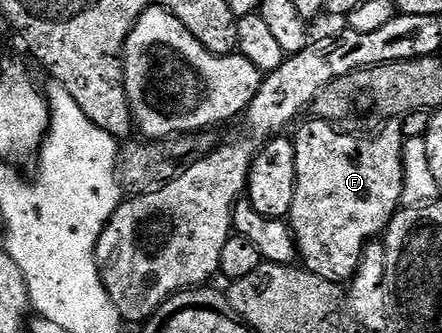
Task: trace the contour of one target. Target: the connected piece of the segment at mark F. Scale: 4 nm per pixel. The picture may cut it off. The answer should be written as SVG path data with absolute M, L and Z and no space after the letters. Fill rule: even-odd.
M311 120L312 122L301 121L299 123L300 131L294 134L294 172L296 173L296 187L294 188L294 204L292 210L288 213L287 221L292 228L292 235L296 237L296 253L303 269L314 272L331 282L341 284L351 283L352 277L356 275L356 269L360 267L360 261L364 255L364 250L368 243L379 239L387 230L390 220L396 215L397 210L401 209L401 198L404 190L404 164L403 164L403 146L405 139L398 133L395 125L388 126L384 130L381 138L351 138L351 133L341 132L331 122L321 122Z

